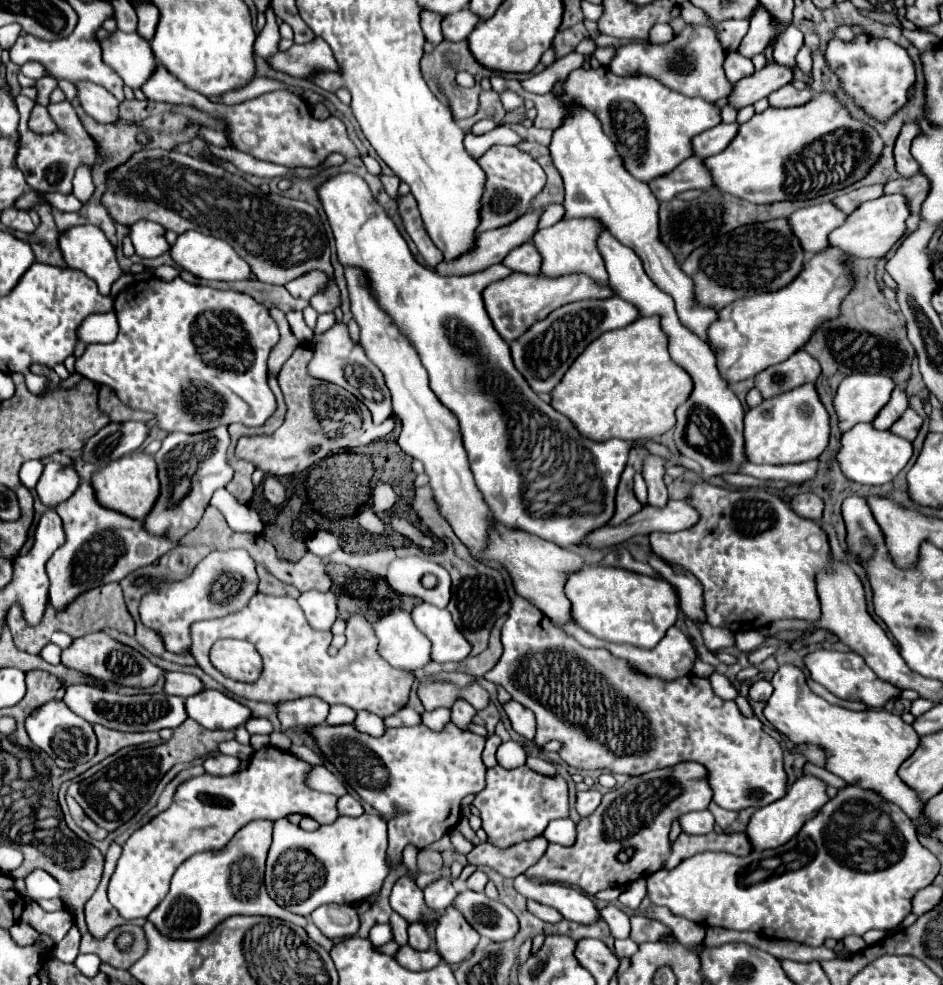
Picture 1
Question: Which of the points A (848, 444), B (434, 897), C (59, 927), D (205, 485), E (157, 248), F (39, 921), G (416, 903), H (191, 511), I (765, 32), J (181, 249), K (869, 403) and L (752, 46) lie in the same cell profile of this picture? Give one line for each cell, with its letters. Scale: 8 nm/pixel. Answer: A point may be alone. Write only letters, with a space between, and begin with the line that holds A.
A
B
C F
D H
E
G
I L
J
K

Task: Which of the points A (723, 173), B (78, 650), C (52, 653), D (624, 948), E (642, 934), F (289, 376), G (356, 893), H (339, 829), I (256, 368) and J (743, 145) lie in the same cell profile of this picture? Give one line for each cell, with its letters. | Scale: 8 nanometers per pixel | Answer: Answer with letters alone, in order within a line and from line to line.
A J
B
C
D
E
F
G H
I

